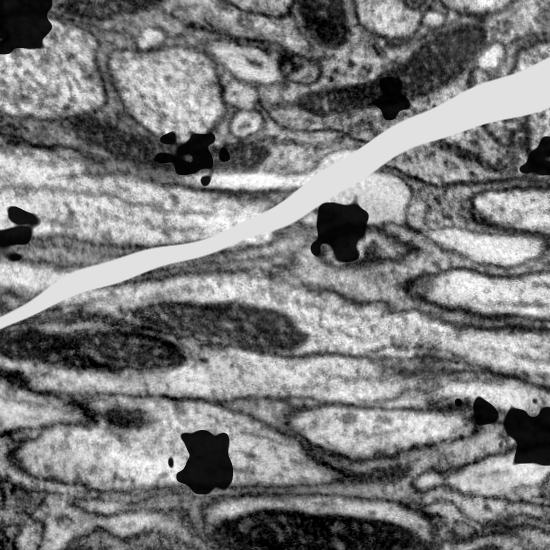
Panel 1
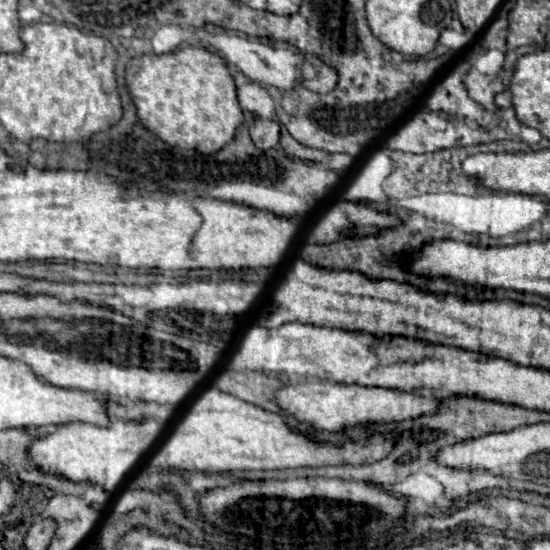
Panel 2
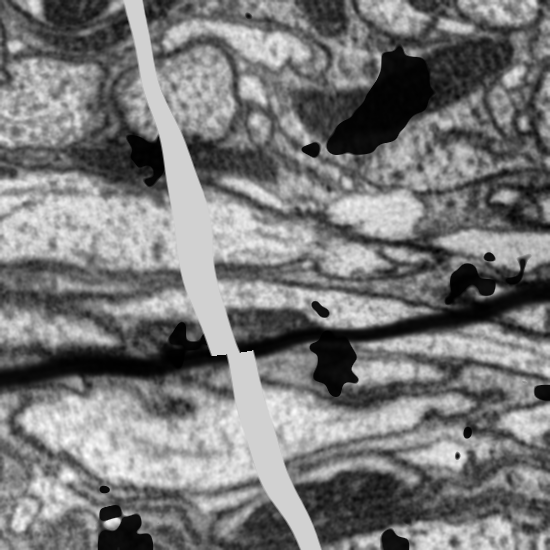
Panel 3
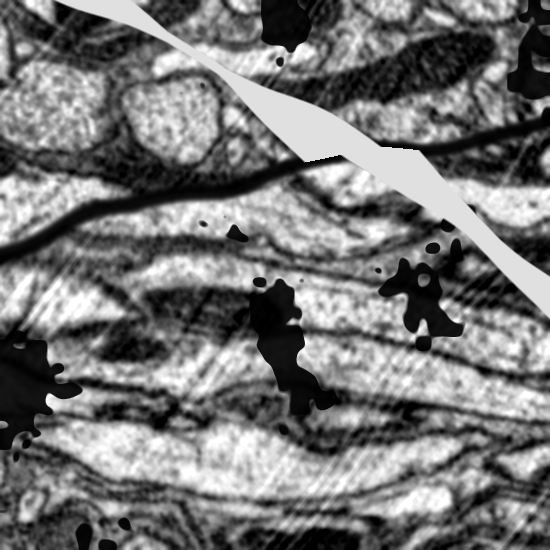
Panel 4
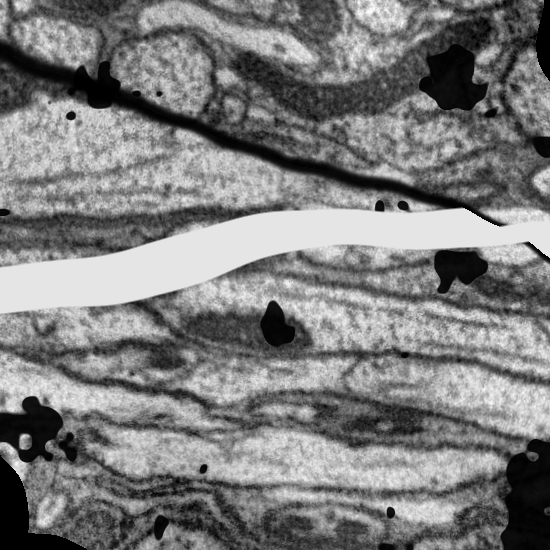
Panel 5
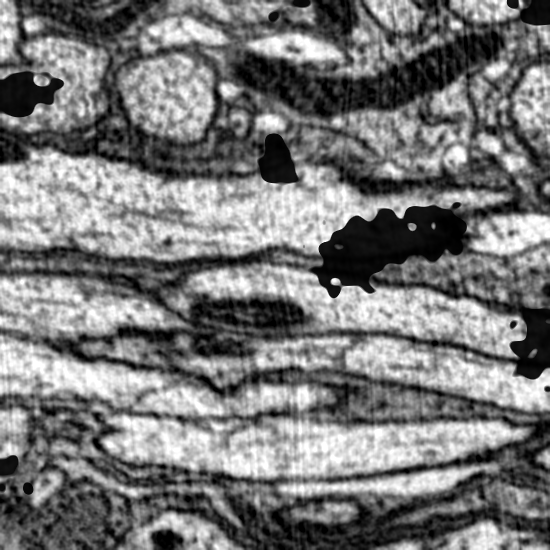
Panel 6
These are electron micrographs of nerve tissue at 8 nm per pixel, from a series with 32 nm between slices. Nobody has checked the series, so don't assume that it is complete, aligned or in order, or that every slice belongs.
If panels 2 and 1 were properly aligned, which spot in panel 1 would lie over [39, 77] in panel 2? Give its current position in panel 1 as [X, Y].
[21, 64]

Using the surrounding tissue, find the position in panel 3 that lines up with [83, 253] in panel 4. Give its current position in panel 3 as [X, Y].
[78, 288]

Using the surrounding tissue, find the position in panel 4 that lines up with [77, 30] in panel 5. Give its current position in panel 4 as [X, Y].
[80, 73]

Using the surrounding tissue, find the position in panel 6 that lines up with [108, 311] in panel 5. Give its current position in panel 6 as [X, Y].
[102, 296]

